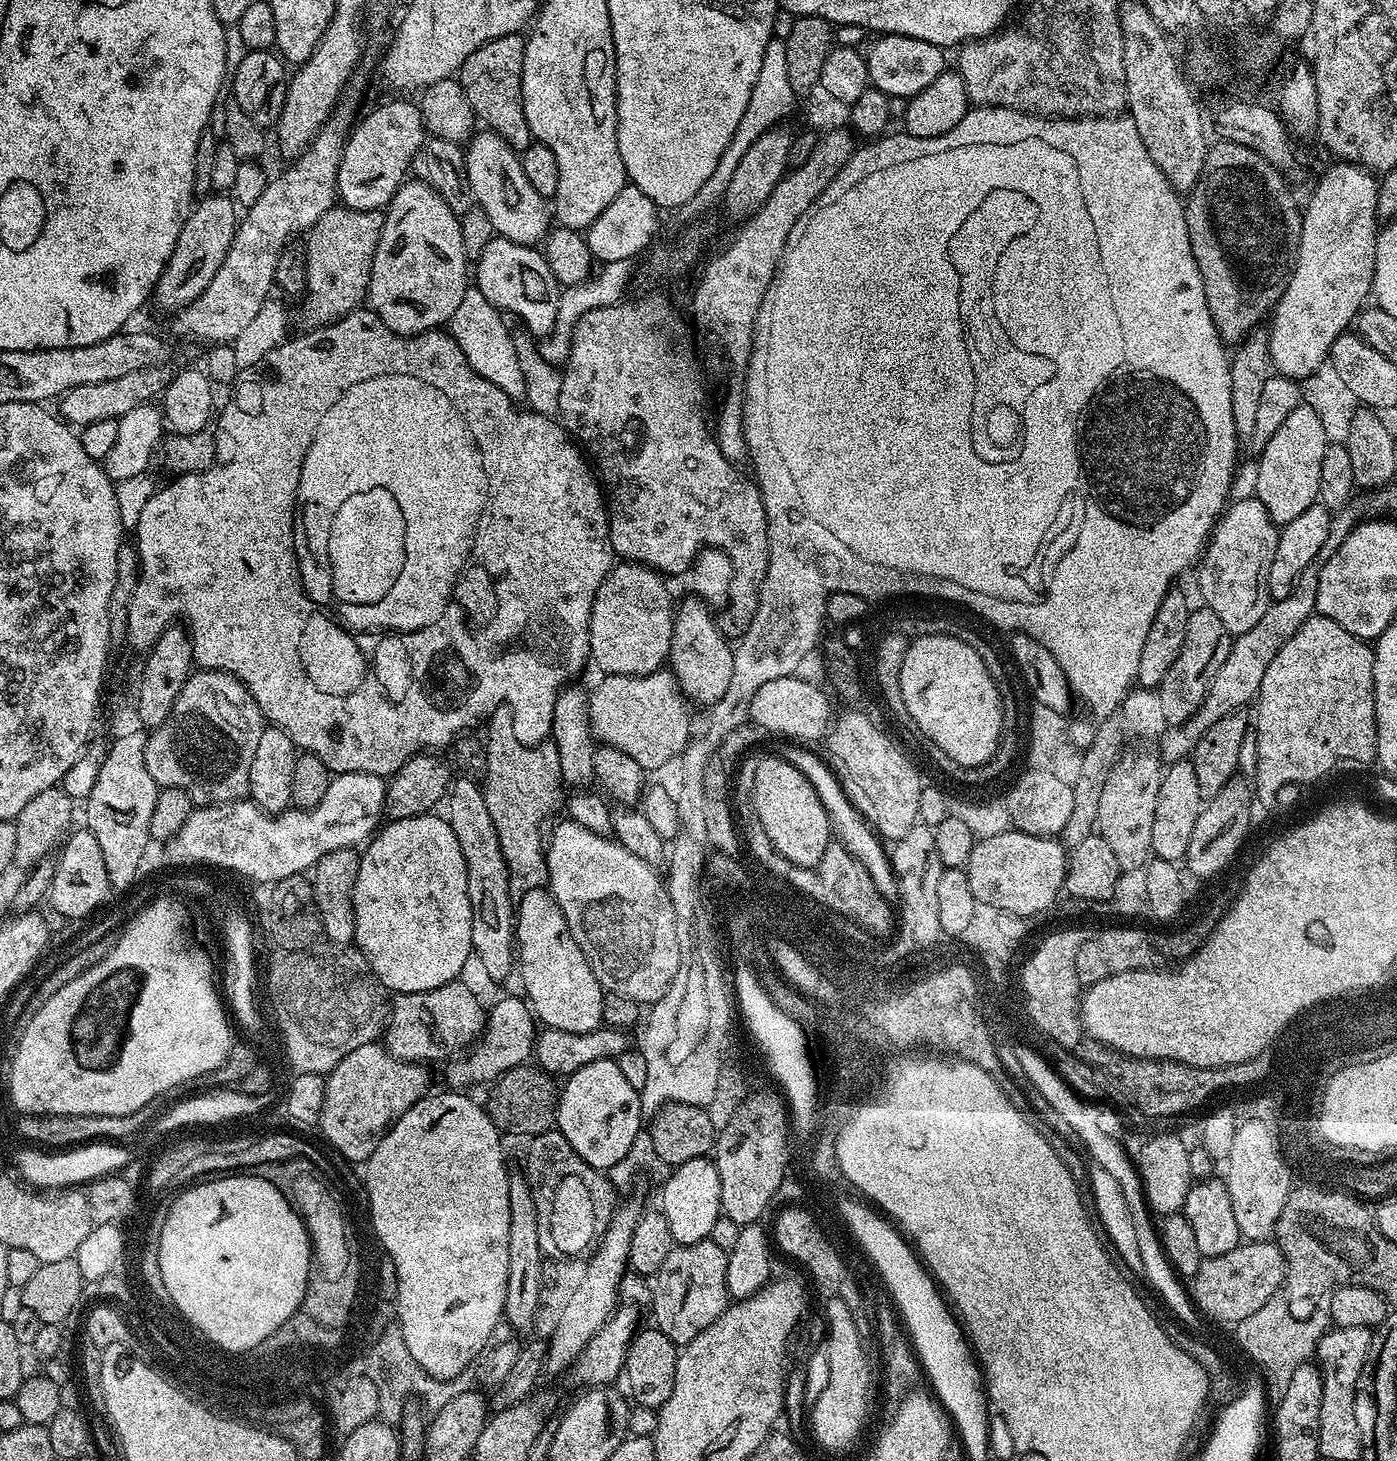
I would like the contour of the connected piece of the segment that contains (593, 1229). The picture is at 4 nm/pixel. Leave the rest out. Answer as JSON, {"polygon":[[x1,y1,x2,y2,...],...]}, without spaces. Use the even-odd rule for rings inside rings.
{"polygon":[[590,1166,576,1168,576,1172,564,1172,548,1196,536,1196,536,1184,528,1184,537,1207,538,1238,540,1251,550,1258,568,1258,578,1256,591,1249,591,1242,599,1241,609,1226,618,1204,608,1204,608,1196,592,1196,592,1176,599,1176,603,1171],[590,1246,590,1247,589,1247]]}

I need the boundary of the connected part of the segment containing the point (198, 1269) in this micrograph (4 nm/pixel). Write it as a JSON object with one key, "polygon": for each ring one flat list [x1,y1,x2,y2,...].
{"polygon":[[224,1174,219,1178,208,1178,185,1187,179,1193,181,1196,163,1213,163,1218,168,1221,164,1228,164,1244,155,1245,155,1255,160,1258,160,1264,164,1264,164,1280,168,1280,168,1288,172,1288,172,1296,176,1296,176,1304,180,1304,180,1308,184,1308,184,1312,188,1312,188,1316,192,1316,192,1320,196,1320,196,1324,200,1324,200,1328,204,1328,204,1332,212,1336,212,1340,220,1340,221,1343,229,1343,239,1348,257,1344,267,1335,271,1327,276,1327,279,1320,284,1320,287,1312,292,1312,293,1306,299,1301,302,1281,306,1279,308,1259,311,1258,309,1241,306,1239,306,1233,300,1229,298,1218,292,1216,290,1209,278,1199,276,1192,268,1188,268,1184,263,1182,261,1176,244,1175,248,1174]]}

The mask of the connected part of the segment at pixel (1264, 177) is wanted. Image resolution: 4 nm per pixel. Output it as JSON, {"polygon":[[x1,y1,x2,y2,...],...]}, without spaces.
{"polygon":[[1220,138,1217,141,1208,149,1198,182,1187,193,1184,217,1194,262,1198,262,1202,286,1206,290,1206,306,1210,306,1214,326,1225,342,1236,346,1253,328,1265,323,1266,317,1275,309,1276,301,1284,293,1284,287,1288,285,1300,245,1302,208,1299,203,1296,205,1284,181,1285,173,1262,158,1262,154,1233,140]]}

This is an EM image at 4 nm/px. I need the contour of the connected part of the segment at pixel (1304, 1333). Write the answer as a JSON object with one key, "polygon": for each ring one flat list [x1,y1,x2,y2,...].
{"polygon":[[1277,1294,1262,1306,1262,1310,1254,1310,1252,1319,1241,1324,1240,1338,1251,1348,1253,1355,1261,1360,1269,1374,1269,1394,1267,1399,1278,1402,1290,1386,1288,1372,1294,1374,1298,1366,1309,1363,1313,1359,1316,1343,1319,1342,1326,1325,1320,1320,1299,1320,1292,1313,1292,1308,1283,1300,1283,1295]]}

